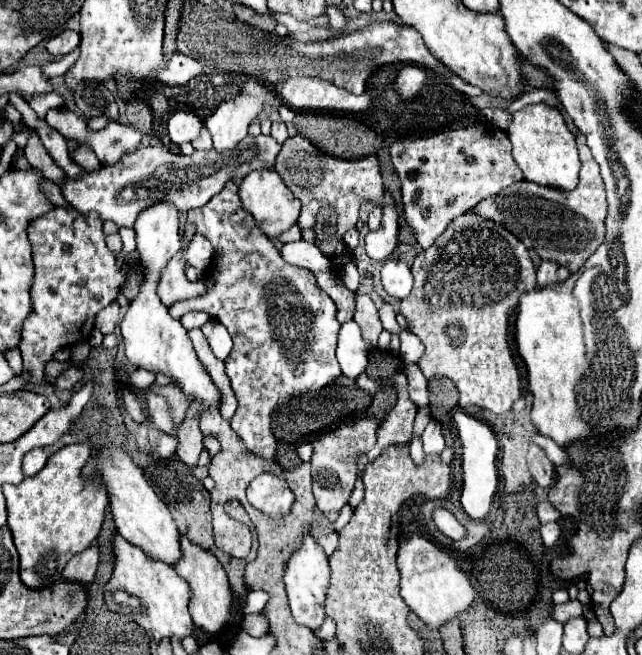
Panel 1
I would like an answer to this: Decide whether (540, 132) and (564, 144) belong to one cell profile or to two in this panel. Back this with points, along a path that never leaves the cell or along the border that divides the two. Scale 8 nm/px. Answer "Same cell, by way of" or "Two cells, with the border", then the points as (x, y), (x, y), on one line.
Same cell, by way of (552, 136)

